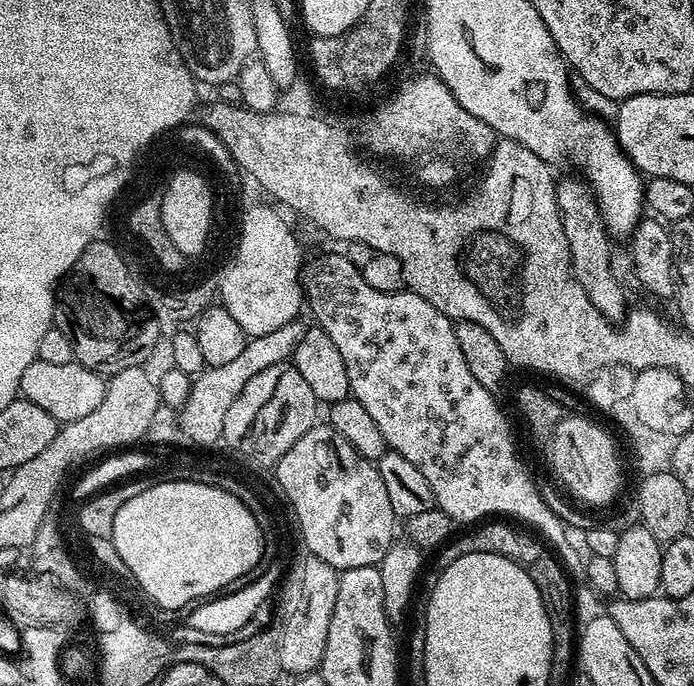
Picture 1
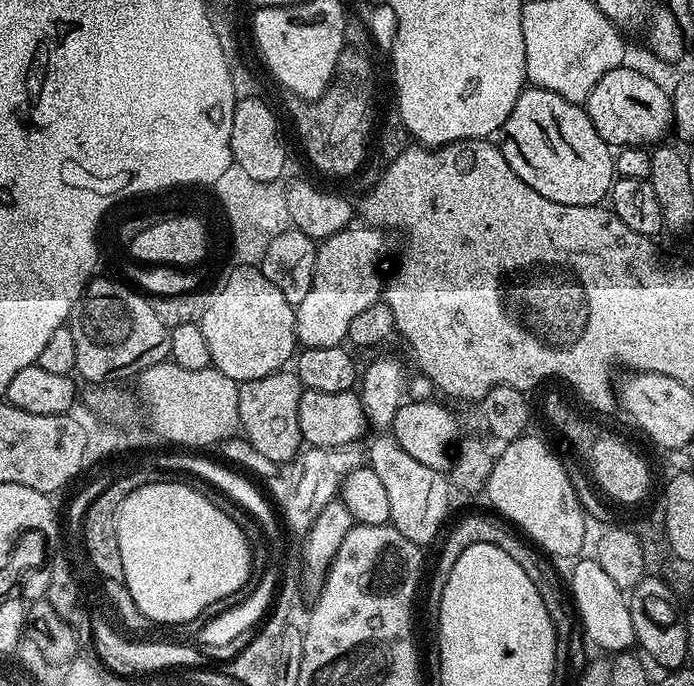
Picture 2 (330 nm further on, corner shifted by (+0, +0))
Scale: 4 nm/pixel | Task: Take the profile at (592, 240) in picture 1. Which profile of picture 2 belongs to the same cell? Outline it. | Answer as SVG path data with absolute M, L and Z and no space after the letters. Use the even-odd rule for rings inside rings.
M525 87L519 94L518 102L514 102L514 110L510 110L510 118L506 118L500 138L498 147L506 162L510 162L510 170L514 170L514 174L518 174L526 186L538 190L542 198L550 198L550 202L562 202L566 206L600 204L603 196L605 199L612 191L613 149L598 134L598 130L594 130L594 122L581 105L566 102L566 98L553 91Z

